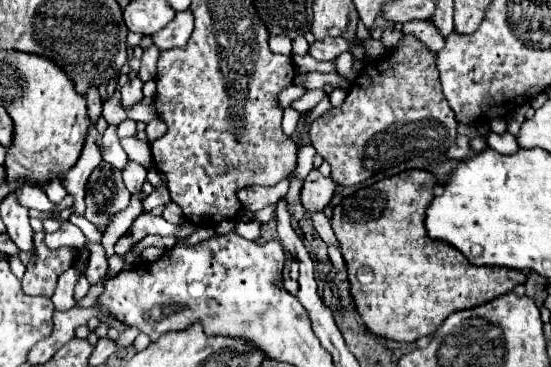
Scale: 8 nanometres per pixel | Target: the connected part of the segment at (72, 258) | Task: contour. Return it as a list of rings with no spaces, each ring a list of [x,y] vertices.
[[[34,232],[32,236],[34,248],[30,252],[22,252],[20,260],[26,266],[26,274],[22,278],[22,288],[30,296],[52,296],[56,288],[56,280],[62,272],[66,272],[78,258],[76,248],[58,248],[50,250],[44,242],[44,232]]]

